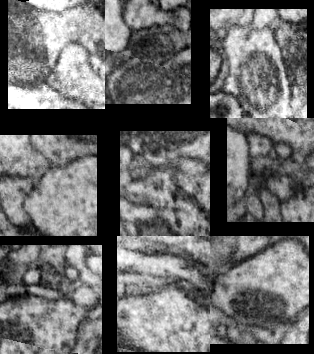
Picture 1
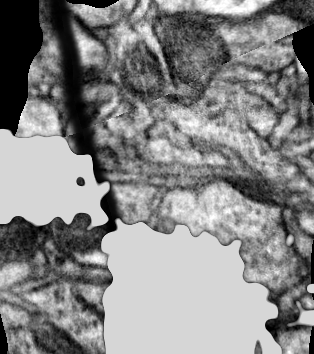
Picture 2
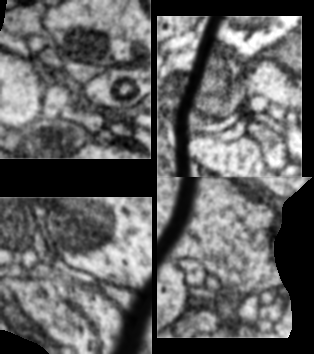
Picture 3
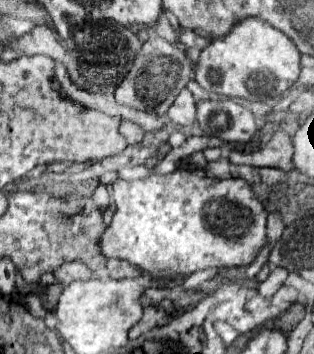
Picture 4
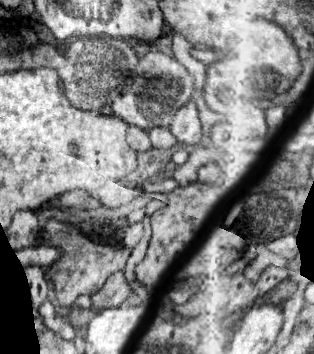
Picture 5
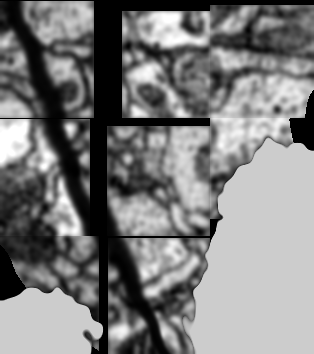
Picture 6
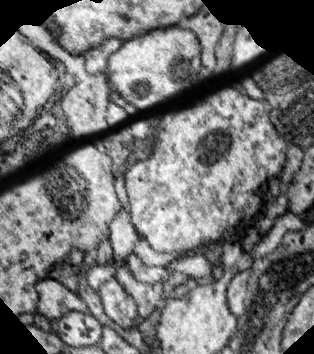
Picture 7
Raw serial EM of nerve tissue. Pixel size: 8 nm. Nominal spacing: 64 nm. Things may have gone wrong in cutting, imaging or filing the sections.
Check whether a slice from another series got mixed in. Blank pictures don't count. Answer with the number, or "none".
none

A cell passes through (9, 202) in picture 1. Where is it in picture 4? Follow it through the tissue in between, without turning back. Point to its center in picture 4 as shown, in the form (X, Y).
(154, 316)

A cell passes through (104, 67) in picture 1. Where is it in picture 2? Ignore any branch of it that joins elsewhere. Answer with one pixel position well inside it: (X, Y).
(246, 74)

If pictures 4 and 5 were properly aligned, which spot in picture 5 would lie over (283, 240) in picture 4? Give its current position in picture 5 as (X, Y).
(245, 211)

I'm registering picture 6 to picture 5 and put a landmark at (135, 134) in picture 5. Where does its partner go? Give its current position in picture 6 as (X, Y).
(163, 137)

